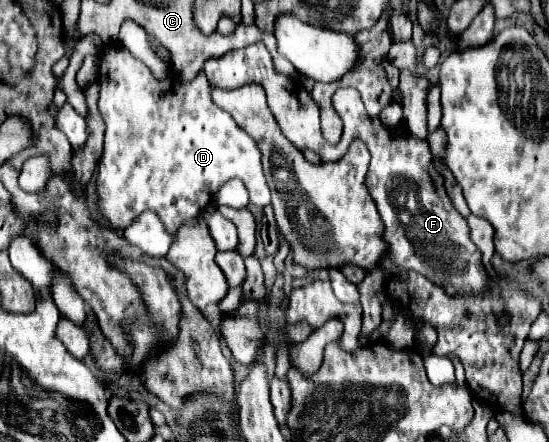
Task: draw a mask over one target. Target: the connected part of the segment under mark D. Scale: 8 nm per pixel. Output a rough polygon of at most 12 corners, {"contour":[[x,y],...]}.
{"contour":[[99,58],[99,212],[173,234],[231,178],[271,202],[209,82]]}

